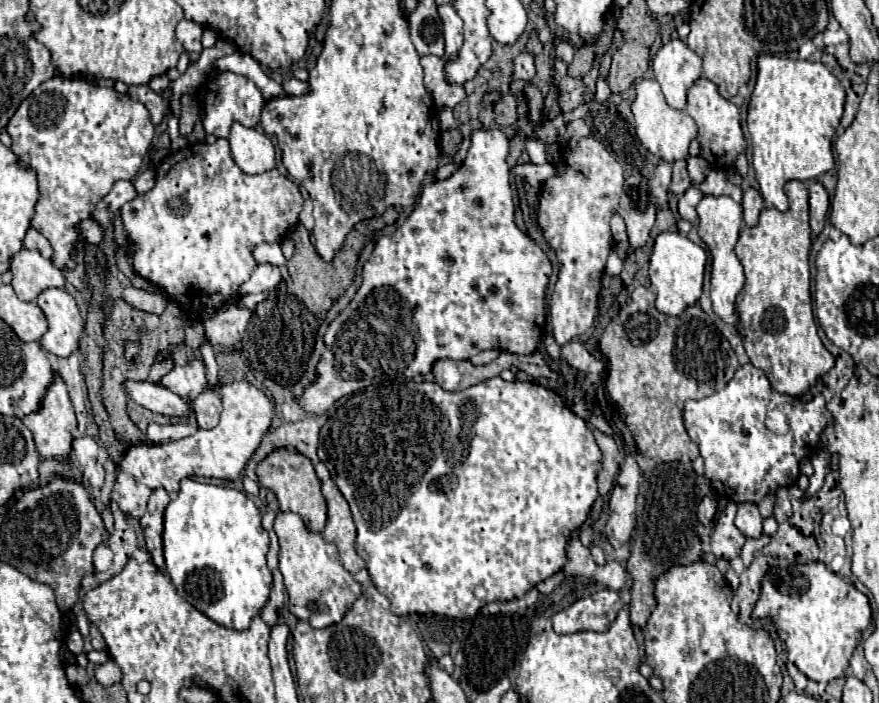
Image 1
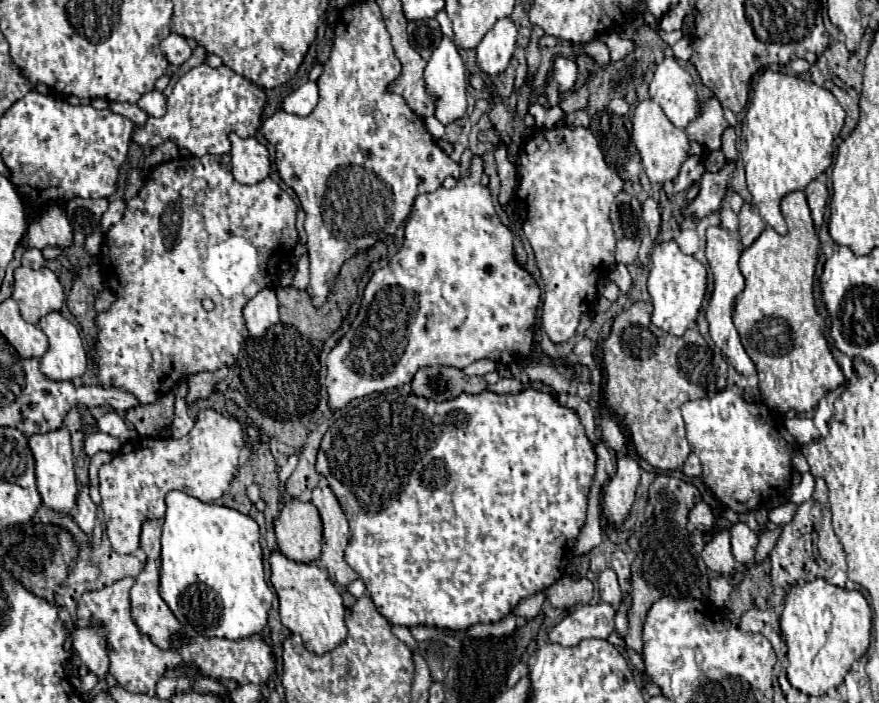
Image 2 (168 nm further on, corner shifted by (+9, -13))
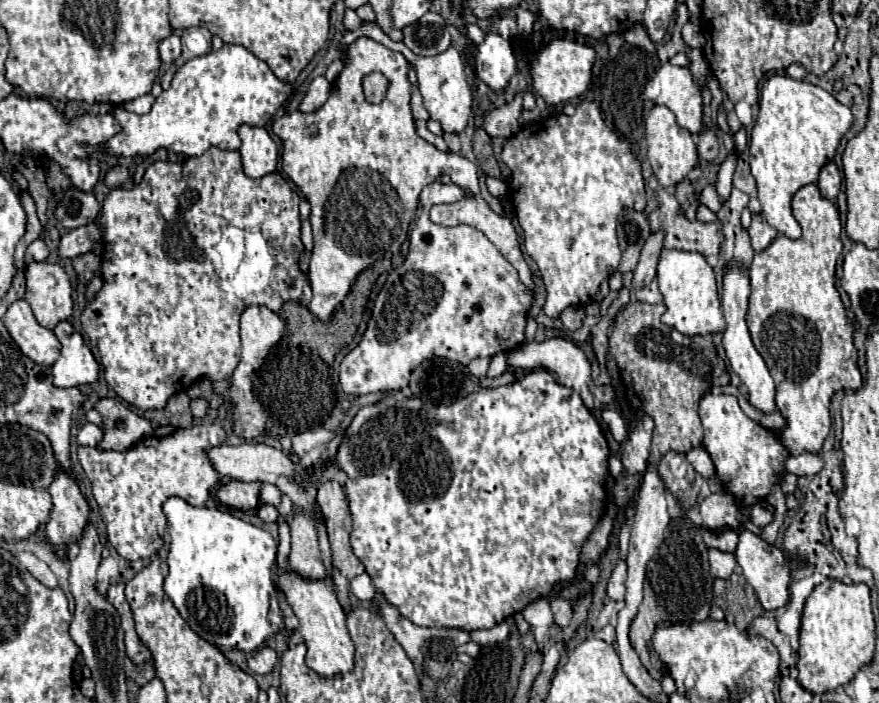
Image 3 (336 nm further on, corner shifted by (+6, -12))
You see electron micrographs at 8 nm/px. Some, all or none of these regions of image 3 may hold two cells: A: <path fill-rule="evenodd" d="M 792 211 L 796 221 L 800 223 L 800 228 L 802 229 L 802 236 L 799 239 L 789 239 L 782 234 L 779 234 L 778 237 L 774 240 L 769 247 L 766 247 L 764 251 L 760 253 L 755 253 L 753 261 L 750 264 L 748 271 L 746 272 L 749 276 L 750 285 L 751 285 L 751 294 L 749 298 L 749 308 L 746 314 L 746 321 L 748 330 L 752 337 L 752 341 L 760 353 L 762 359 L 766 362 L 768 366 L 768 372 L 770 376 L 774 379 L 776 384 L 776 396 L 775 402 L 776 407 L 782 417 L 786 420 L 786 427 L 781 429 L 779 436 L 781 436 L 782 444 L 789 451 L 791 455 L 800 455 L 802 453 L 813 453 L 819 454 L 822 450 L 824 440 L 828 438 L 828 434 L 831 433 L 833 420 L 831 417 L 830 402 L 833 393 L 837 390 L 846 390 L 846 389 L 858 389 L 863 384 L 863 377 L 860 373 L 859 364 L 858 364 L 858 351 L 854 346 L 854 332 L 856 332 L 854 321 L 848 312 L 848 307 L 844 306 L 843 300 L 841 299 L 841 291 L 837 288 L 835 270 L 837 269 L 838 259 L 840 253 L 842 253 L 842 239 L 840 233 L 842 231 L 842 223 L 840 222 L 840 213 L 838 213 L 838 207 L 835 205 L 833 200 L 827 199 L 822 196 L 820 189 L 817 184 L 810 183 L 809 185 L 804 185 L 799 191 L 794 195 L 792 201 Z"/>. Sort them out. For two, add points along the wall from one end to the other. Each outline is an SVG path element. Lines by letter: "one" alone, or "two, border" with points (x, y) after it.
A: one

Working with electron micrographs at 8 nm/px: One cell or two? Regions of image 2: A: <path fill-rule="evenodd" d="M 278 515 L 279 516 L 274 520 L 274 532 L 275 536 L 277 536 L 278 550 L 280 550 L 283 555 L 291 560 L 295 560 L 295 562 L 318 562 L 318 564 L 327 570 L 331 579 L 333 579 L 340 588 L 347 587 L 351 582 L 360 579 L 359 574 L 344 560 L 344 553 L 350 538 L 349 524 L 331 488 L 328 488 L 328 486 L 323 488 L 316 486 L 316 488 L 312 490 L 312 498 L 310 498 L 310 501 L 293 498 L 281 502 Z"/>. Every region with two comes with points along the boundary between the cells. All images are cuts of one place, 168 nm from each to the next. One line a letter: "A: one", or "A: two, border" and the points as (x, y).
A: two, border (309, 501), (316, 508), (322, 526), (321, 549), (317, 561)

